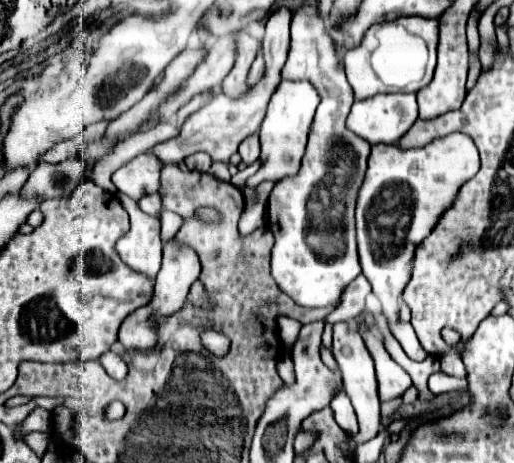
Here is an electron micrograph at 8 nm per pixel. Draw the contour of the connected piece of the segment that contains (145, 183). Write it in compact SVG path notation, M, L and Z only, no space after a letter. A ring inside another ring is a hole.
M141 153L135 159L131 159L127 165L117 169L111 179L121 193L125 193L137 201L143 195L157 193L161 167L163 167L163 163L159 159Z

